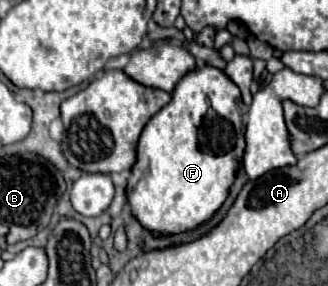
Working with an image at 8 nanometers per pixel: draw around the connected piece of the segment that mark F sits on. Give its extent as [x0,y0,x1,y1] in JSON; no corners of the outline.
[125,66,245,238]

